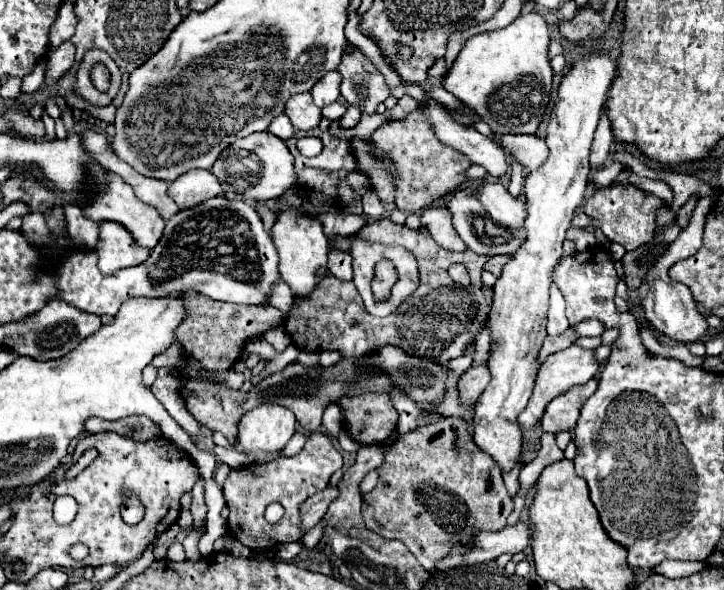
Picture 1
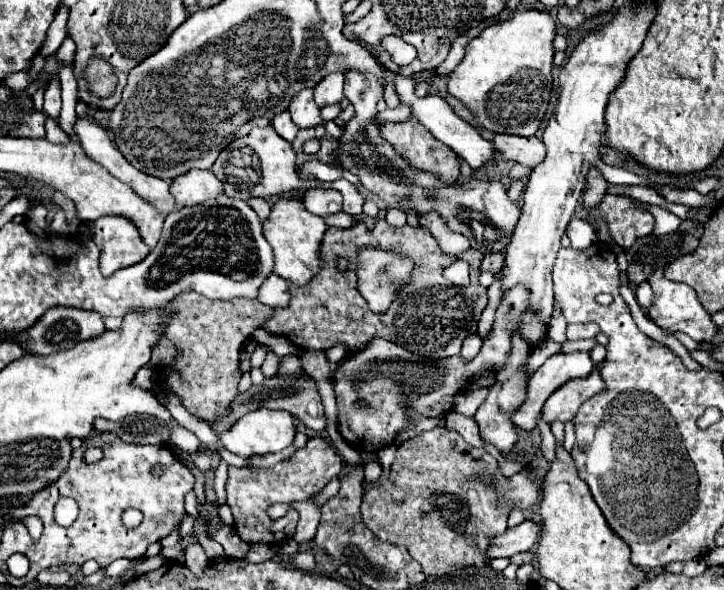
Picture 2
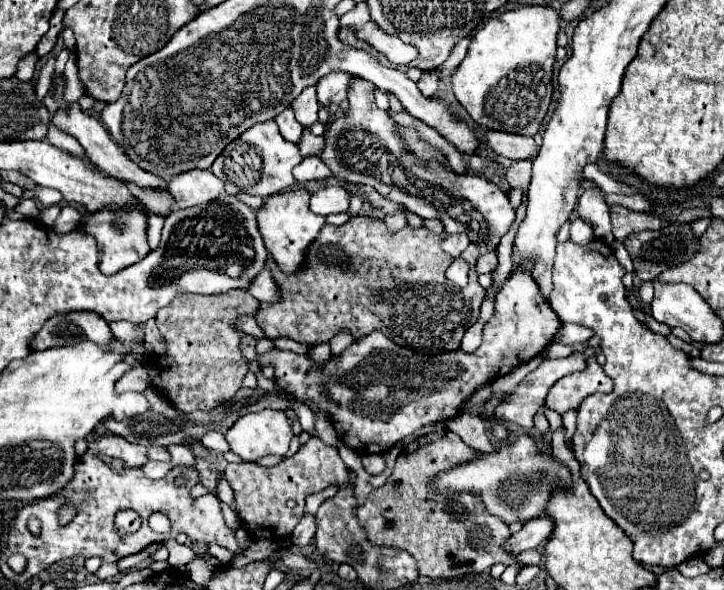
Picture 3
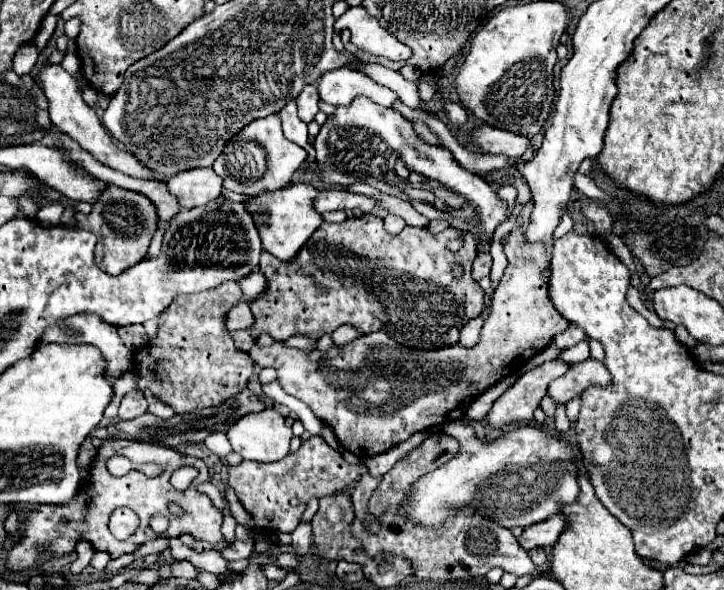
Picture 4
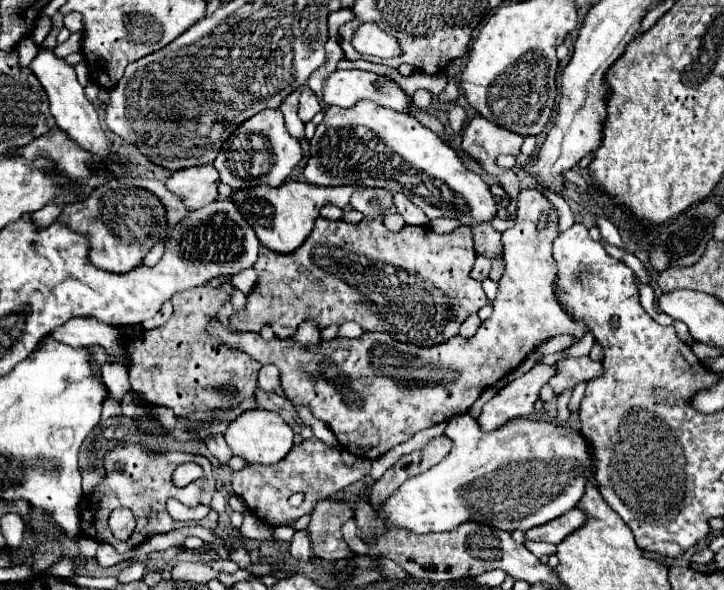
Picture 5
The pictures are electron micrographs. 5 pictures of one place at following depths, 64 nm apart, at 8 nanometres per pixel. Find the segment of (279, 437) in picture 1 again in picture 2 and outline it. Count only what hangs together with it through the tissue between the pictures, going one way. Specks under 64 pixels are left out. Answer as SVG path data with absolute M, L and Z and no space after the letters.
M258 408L254 412L248 412L248 416L242 416L228 432L220 434L222 446L242 458L250 458L256 454L268 454L268 452L280 452L288 448L294 440L294 416L284 410L268 410Z

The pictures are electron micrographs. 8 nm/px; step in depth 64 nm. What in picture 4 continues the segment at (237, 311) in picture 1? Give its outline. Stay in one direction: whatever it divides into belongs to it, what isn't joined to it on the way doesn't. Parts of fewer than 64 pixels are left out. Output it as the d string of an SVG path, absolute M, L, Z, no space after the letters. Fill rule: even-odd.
M236 282L200 294L176 296L172 300L172 310L164 310L164 316L158 320L156 340L134 356L138 390L152 390L156 398L172 406L178 414L184 414L196 408L218 406L228 396L236 396L240 388L246 388L246 382L254 372L254 362L234 346L234 340L222 322L238 302L246 302L246 298ZM188 320L194 324L194 336L186 336L184 328L172 334L168 324L186 324Z

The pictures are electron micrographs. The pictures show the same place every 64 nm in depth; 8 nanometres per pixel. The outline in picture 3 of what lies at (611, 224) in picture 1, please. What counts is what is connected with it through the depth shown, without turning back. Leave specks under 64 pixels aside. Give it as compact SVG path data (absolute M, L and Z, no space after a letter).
M610 206L610 218L612 218L612 234L618 242L624 242L630 234L636 232L661 228L661 221L656 216L640 214L624 206Z

